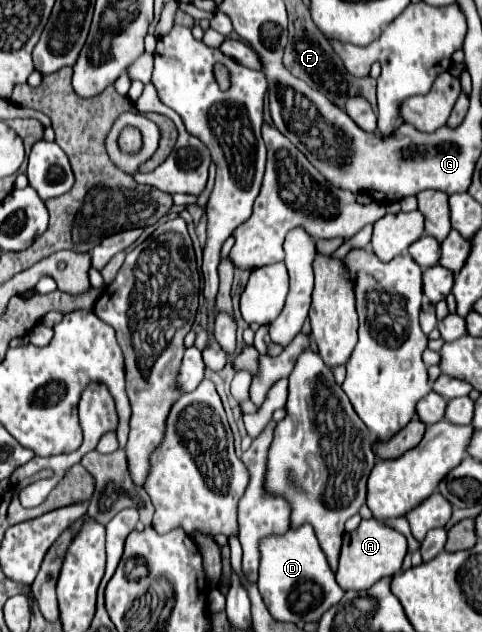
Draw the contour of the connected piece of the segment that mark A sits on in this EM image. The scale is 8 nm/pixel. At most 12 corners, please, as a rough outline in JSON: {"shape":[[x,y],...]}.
{"shape":[[370,519],[343,538],[336,581],[362,591],[400,571],[406,537]]}

